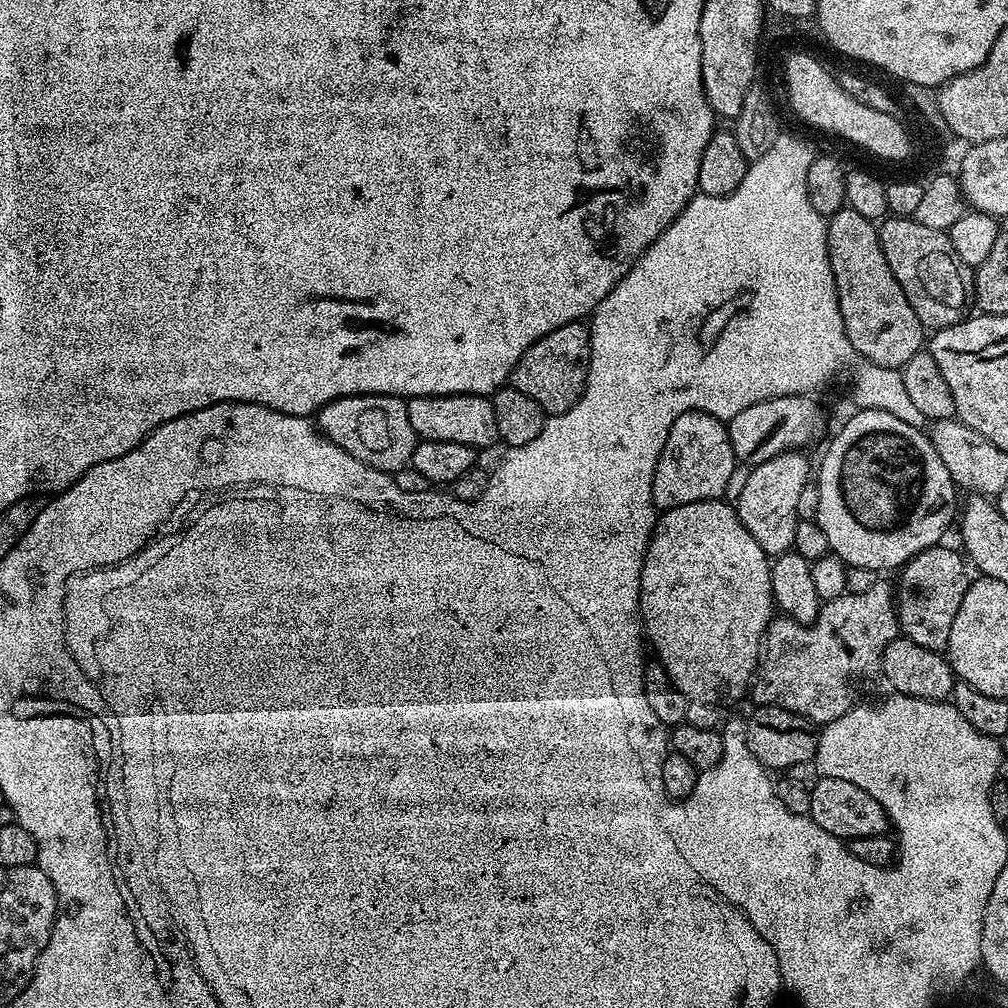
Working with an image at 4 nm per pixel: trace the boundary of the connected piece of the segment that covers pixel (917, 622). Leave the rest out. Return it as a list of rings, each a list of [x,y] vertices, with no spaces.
[[[944,547],[919,552],[899,569],[900,581],[894,584],[896,622],[903,639],[912,640],[918,646],[926,646],[938,653],[947,649],[954,614],[958,614],[958,606],[962,606],[962,598],[970,583],[970,568],[965,557],[959,551],[956,553],[954,549]]]

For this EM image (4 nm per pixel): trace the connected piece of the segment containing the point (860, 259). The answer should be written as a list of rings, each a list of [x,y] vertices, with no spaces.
[[[847,206],[837,210],[833,216],[827,217],[827,222],[830,270],[834,270],[834,282],[838,290],[838,302],[842,310],[842,322],[846,326],[849,349],[857,357],[866,359],[879,368],[903,369],[904,364],[910,362],[910,358],[914,358],[914,354],[918,354],[925,347],[926,329],[920,323],[918,314],[914,314],[914,306],[910,306],[906,294],[902,294],[898,278],[894,278],[894,273],[890,271],[886,254],[882,254],[877,225],[862,218],[858,210]]]

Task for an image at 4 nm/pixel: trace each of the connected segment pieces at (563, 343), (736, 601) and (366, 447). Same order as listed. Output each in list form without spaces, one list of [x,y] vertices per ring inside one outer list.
[[[577,322],[558,326],[550,334],[546,334],[534,346],[518,358],[512,368],[511,387],[522,390],[529,398],[534,398],[538,406],[546,414],[557,416],[570,410],[580,400],[584,392],[584,384],[588,380],[588,359],[590,358],[590,328],[587,323]]]
[[[727,499],[703,500],[702,502],[690,502],[686,506],[667,509],[657,519],[656,527],[652,530],[652,538],[648,542],[648,549],[644,555],[644,565],[640,571],[640,623],[644,629],[647,643],[654,651],[655,659],[660,661],[660,665],[670,674],[674,686],[682,690],[682,694],[689,700],[706,702],[717,706],[732,704],[735,700],[745,699],[750,685],[754,679],[756,665],[760,658],[760,644],[764,641],[764,631],[768,629],[768,624],[774,619],[774,601],[772,599],[772,583],[770,574],[772,566],[770,558],[754,542],[750,530],[742,526],[738,518],[735,507],[731,503],[727,504]]]
[[[343,396],[332,400],[320,409],[318,428],[346,454],[389,474],[411,461],[418,443],[416,431],[410,426],[408,405],[399,396]]]

